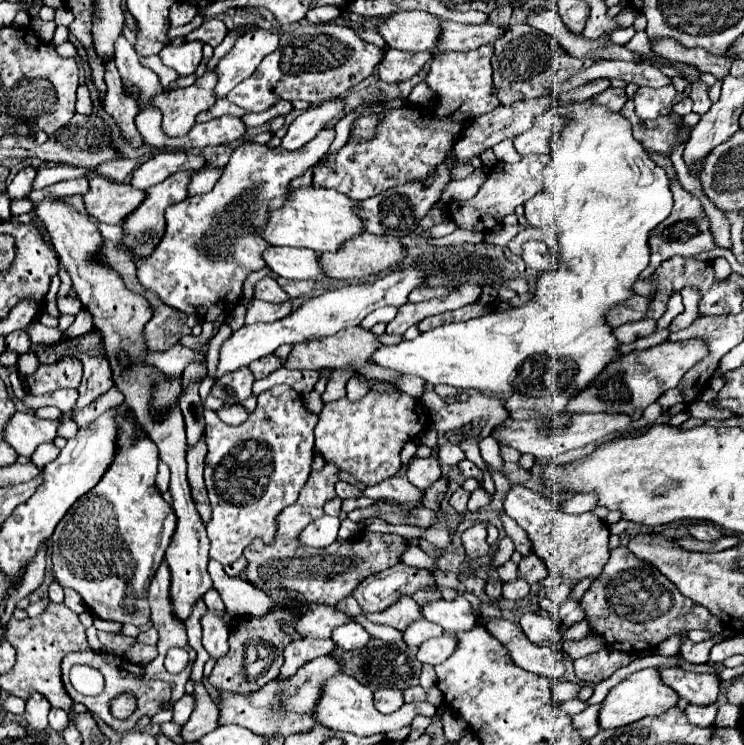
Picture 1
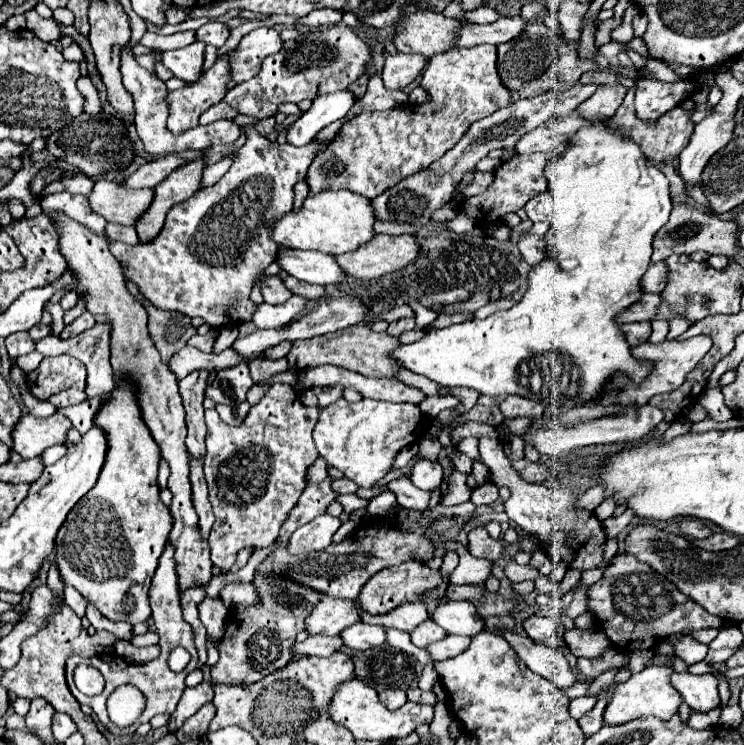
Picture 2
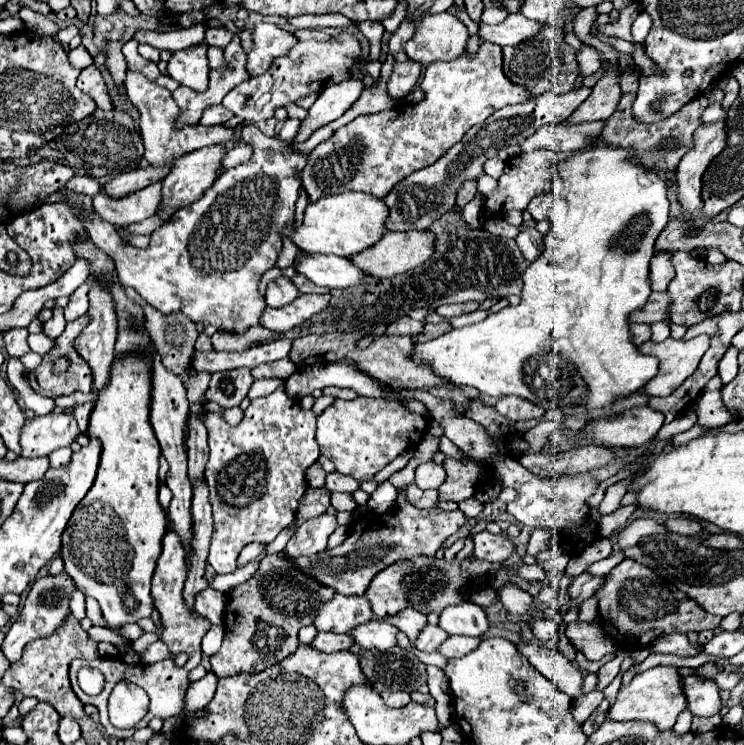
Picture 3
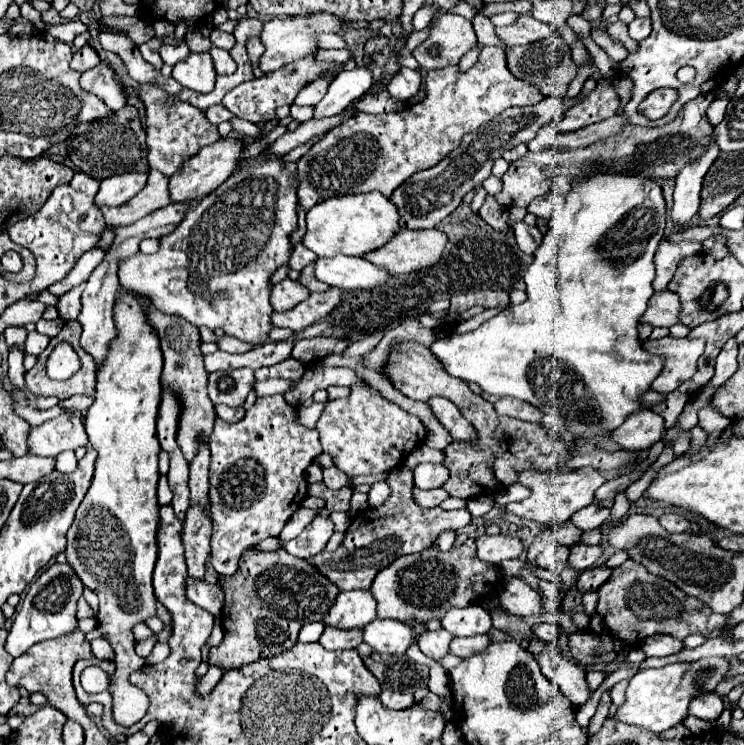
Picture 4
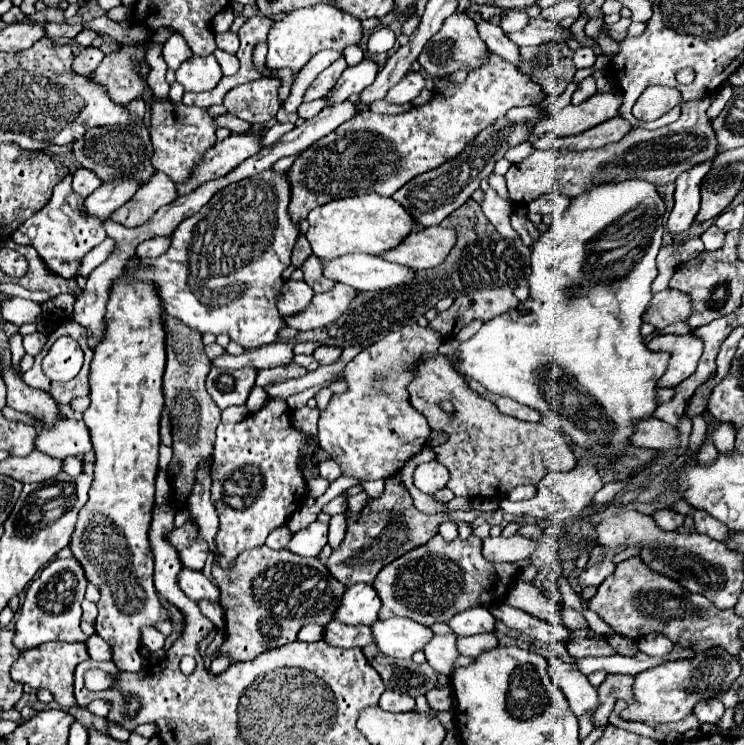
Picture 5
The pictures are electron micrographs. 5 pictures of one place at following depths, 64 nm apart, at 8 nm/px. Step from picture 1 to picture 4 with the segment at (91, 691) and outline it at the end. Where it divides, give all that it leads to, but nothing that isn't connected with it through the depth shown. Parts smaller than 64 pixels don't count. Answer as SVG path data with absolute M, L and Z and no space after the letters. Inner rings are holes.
M118 290L116 294L116 340L112 340L112 348L108 348L108 356L104 356L104 368L96 370L96 390L94 404L86 410L84 426L90 438L92 448L98 452L96 470L84 504L80 504L74 524L68 530L68 546L66 556L74 572L80 576L82 584L94 590L100 598L98 606L98 630L114 648L114 664L116 671L108 676L98 666L88 666L82 672L82 688L86 692L104 692L108 690L113 697L113 718L120 726L128 727L138 722L149 706L149 699L138 687L130 684L128 677L136 668L146 664L134 652L136 638L132 628L152 616L156 616L156 596L152 588L152 570L156 562L156 528L158 528L158 502L156 502L156 484L160 478L158 472L158 452L160 444L156 440L156 412L160 408L160 374L162 374L162 352L158 332L148 322L144 310L144 296L128 294Z

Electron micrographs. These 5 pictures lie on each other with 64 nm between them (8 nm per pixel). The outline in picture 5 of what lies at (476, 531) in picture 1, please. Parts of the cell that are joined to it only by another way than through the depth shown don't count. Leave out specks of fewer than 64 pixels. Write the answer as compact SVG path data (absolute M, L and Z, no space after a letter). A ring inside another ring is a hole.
M512 536L512 538L486 538L482 540L482 554L490 562L522 562L530 560L538 554L540 542L524 536Z

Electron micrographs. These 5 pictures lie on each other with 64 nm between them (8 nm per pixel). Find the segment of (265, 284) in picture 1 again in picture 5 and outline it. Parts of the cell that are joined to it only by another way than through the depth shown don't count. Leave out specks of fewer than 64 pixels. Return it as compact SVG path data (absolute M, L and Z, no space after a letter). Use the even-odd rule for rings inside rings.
M288 280L282 288L282 296L278 300L278 310L282 316L294 316L296 312L302 312L302 308L308 308L312 302L312 288L306 282L294 282Z

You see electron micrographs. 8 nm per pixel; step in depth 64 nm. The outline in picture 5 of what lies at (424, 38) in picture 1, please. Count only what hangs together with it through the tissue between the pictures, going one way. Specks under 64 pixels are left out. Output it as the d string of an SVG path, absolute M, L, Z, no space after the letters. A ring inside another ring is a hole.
M456 12L442 24L442 28L432 36L432 40L428 40L418 62L430 76L440 78L440 76L450 76L456 70L472 72L480 64L488 64L488 56L490 56L490 50L488 50L486 42L482 42L478 30L476 30L476 22L468 14Z

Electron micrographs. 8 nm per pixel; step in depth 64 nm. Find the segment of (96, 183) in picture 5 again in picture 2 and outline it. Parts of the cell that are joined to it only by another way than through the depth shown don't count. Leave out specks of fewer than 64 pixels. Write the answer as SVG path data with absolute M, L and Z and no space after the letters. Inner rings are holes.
M82 174L82 176L64 178L62 184L64 184L64 188L66 188L68 192L72 192L72 194L84 194L84 196L88 196L88 192L92 192L92 184L94 184L94 180Z

